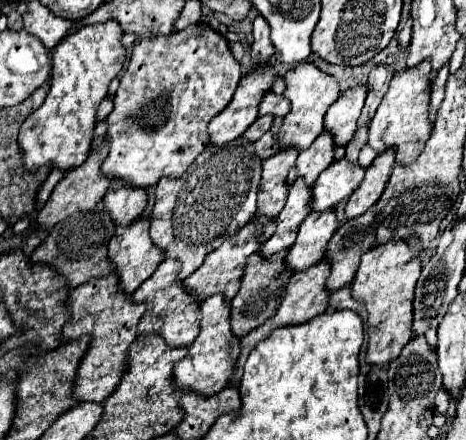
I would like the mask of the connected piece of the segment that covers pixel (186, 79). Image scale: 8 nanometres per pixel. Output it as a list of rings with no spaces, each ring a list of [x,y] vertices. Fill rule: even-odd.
[[[205,23],[189,25],[171,35],[157,35],[155,41],[141,39],[133,47],[131,63],[121,77],[115,95],[115,107],[107,115],[107,133],[111,149],[101,165],[101,173],[111,179],[121,179],[135,189],[155,187],[161,177],[177,179],[195,161],[195,157],[209,145],[207,123],[213,115],[223,111],[231,101],[241,79],[239,61],[229,51],[227,39]]]

